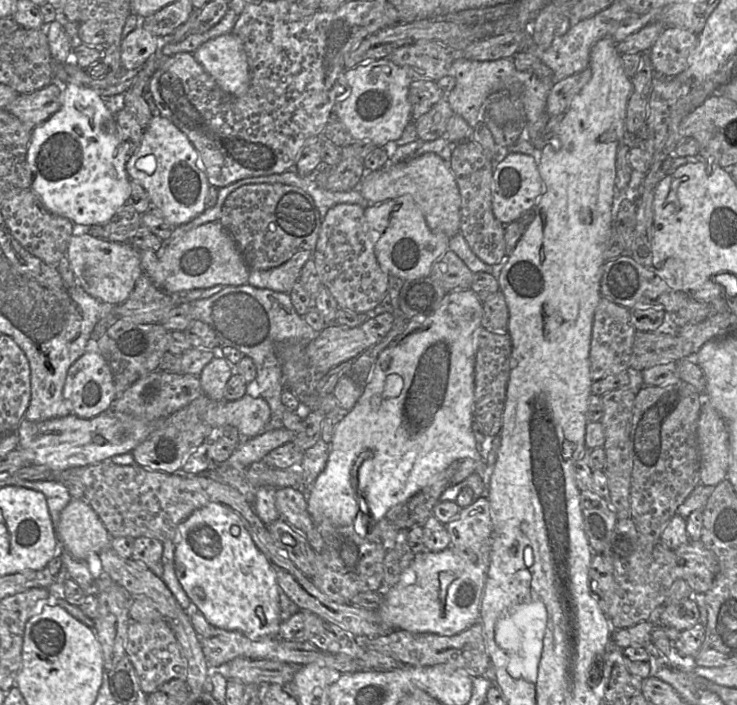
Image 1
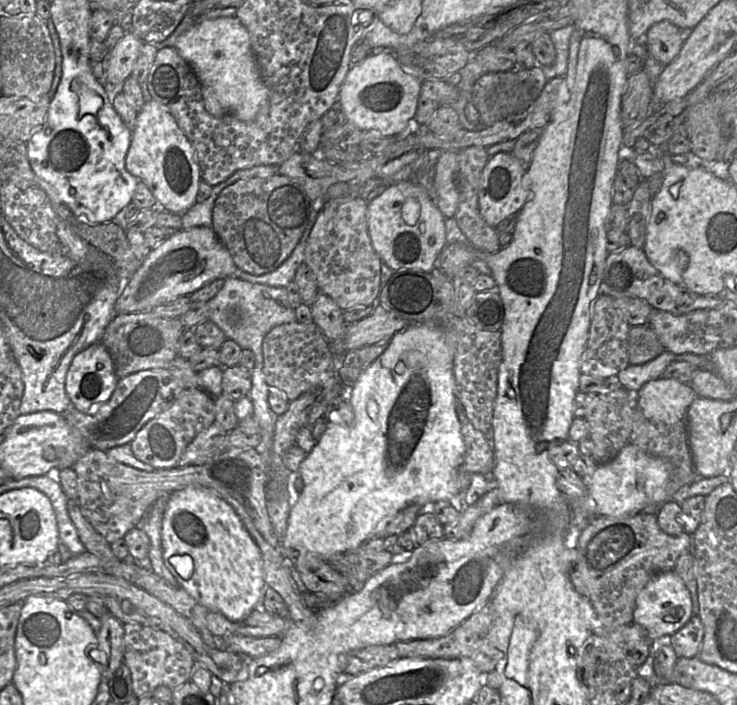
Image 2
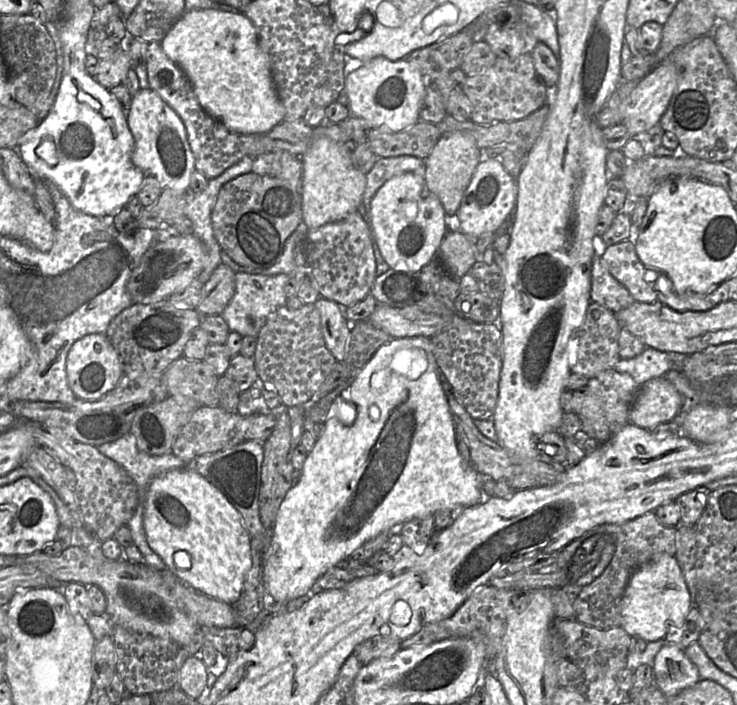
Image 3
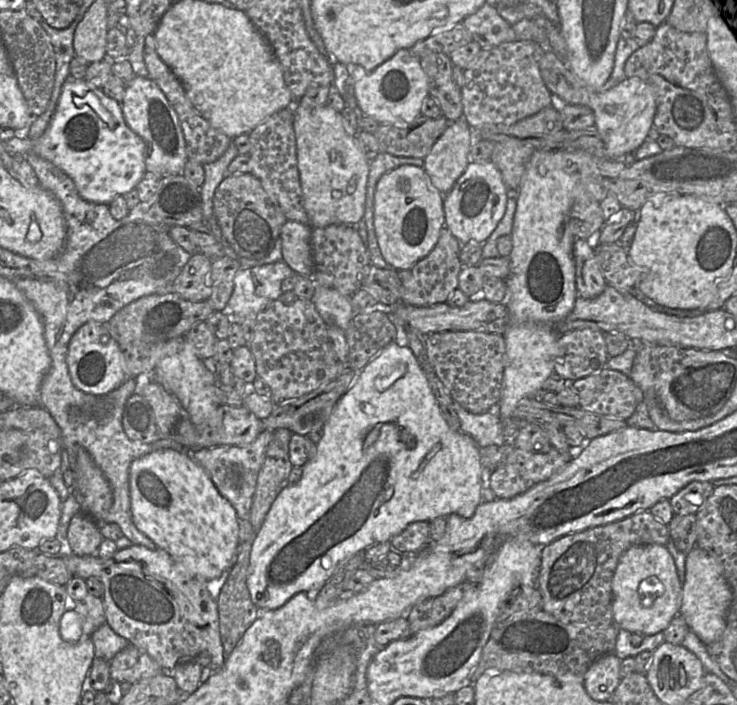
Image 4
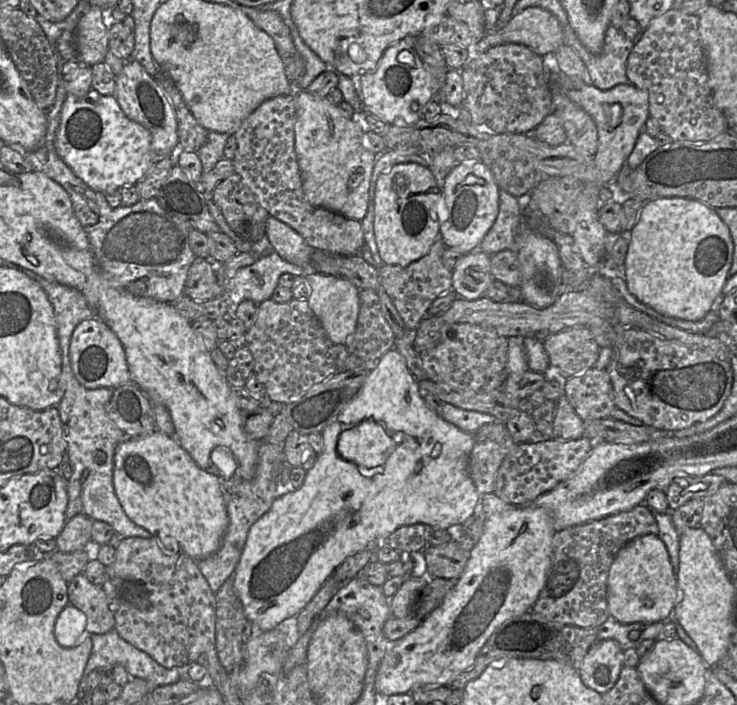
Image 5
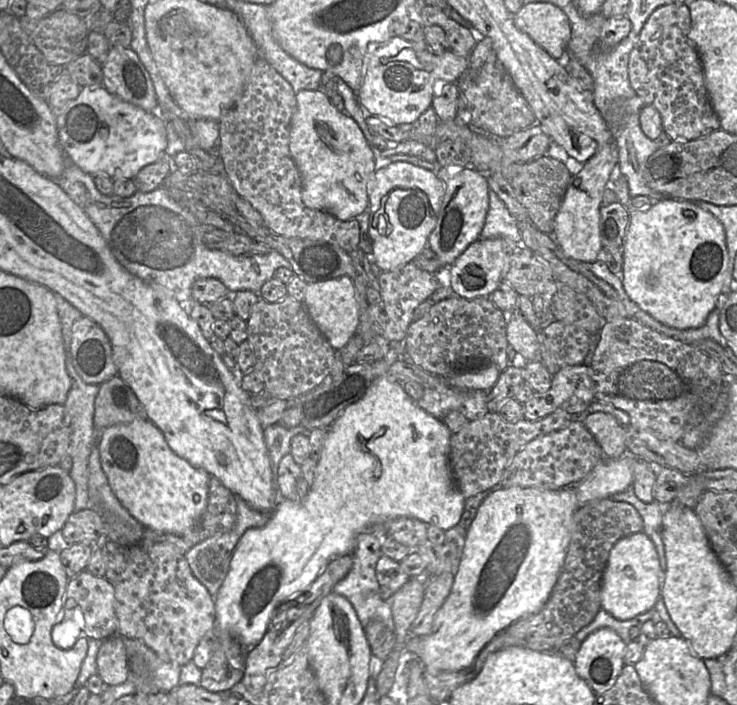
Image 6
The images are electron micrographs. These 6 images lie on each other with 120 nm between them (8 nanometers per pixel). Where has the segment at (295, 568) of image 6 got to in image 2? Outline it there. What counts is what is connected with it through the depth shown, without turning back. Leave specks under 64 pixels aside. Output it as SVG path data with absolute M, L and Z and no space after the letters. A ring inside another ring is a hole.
M410 324L408 327L406 327L404 330L396 333L387 343L387 347L384 350L384 352L377 357L370 365L369 367L360 375L354 386L349 391L349 403L353 409L354 412L354 420L351 424L347 425L346 423L333 423L328 422L327 429L323 436L318 440L314 448L310 453L308 453L307 457L304 459L304 461L300 465L299 472L292 472L292 473L300 473L303 478L303 489L301 490L299 499L297 502L291 507L290 514L287 520L287 529L284 534L284 536L281 538L281 545L287 549L287 550L294 550L298 552L298 555L301 554L301 552L312 552L319 556L320 558L328 559L331 555L336 553L345 553L348 551L351 551L360 545L363 545L363 543L366 543L369 540L369 535L373 532L373 530L381 523L381 521L385 518L392 518L394 517L398 512L403 510L409 505L412 504L419 504L424 507L431 507L434 504L437 503L449 503L449 501L455 497L456 495L461 493L460 490L460 468L462 466L462 463L464 461L466 447L463 440L463 436L461 433L461 422L458 418L457 414L457 406L458 406L458 400L456 397L456 387L455 387L455 377L453 372L454 367L454 350L452 348L452 337L448 336L445 331L438 325L434 324ZM370 399L374 399L376 403L379 406L379 413L376 419L370 418L370 416L367 413L367 403Z

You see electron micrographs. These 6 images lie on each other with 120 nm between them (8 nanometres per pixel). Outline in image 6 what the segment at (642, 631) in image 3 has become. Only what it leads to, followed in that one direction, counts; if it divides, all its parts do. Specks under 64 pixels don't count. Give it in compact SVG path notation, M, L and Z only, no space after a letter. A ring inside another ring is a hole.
M637 532L624 537L609 553L601 582L601 608L618 620L632 619L655 607L664 577L657 549L649 536Z

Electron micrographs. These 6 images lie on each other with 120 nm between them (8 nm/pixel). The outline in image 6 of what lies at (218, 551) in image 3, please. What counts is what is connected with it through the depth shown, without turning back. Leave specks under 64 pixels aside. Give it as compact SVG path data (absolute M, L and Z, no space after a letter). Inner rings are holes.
M150 420L106 427L96 447L112 492L144 528L184 535L196 527L206 508L211 476L178 456Z

